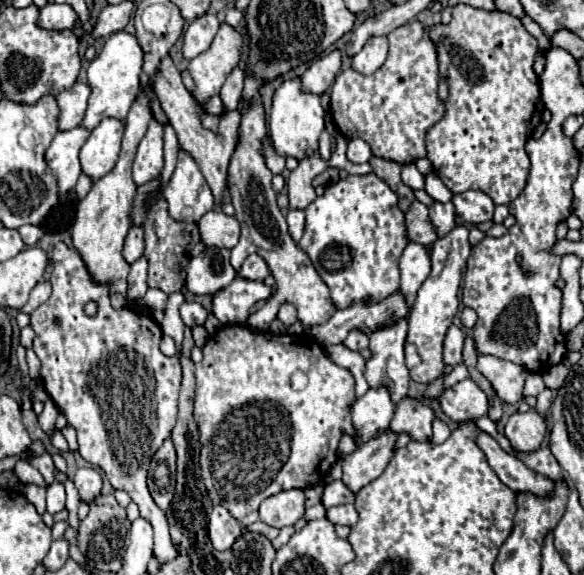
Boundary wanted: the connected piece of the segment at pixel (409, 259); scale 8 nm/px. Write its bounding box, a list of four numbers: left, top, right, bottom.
[400,242,430,302]

